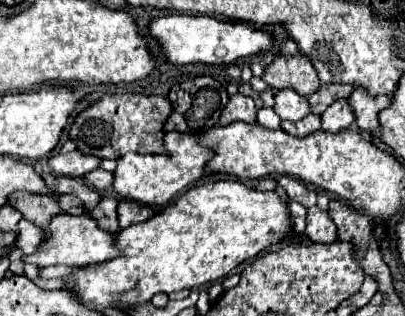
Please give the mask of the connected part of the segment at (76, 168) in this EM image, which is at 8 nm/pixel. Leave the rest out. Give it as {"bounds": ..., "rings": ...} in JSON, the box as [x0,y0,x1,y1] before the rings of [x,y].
{"bounds":[48,151,100,177],"rings":[[[80,151],[72,153],[60,153],[48,159],[48,167],[56,175],[68,175],[68,177],[82,177],[88,171],[94,171],[100,167],[100,159],[92,155],[82,155]]]}

